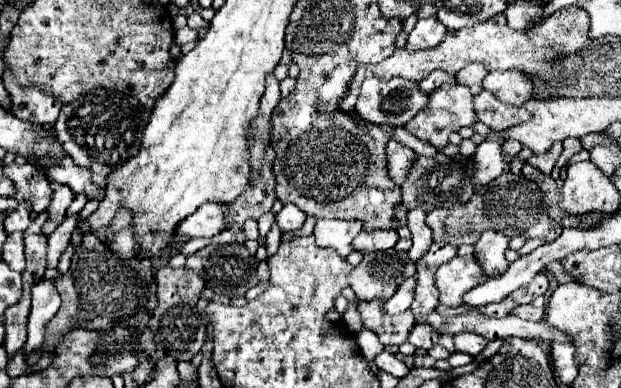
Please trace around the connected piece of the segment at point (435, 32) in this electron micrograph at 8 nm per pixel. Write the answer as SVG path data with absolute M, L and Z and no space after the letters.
M437 17L419 19L415 29L409 33L407 49L409 51L433 49L433 47L437 47L445 39L445 35L447 35L447 27Z

